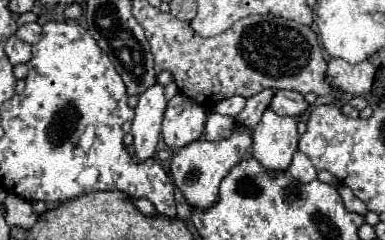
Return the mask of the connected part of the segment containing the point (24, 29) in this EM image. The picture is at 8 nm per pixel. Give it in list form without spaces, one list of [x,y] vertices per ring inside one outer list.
[[[22,24],[18,30],[16,30],[16,36],[22,40],[22,42],[28,42],[28,44],[36,44],[40,40],[40,24]]]

